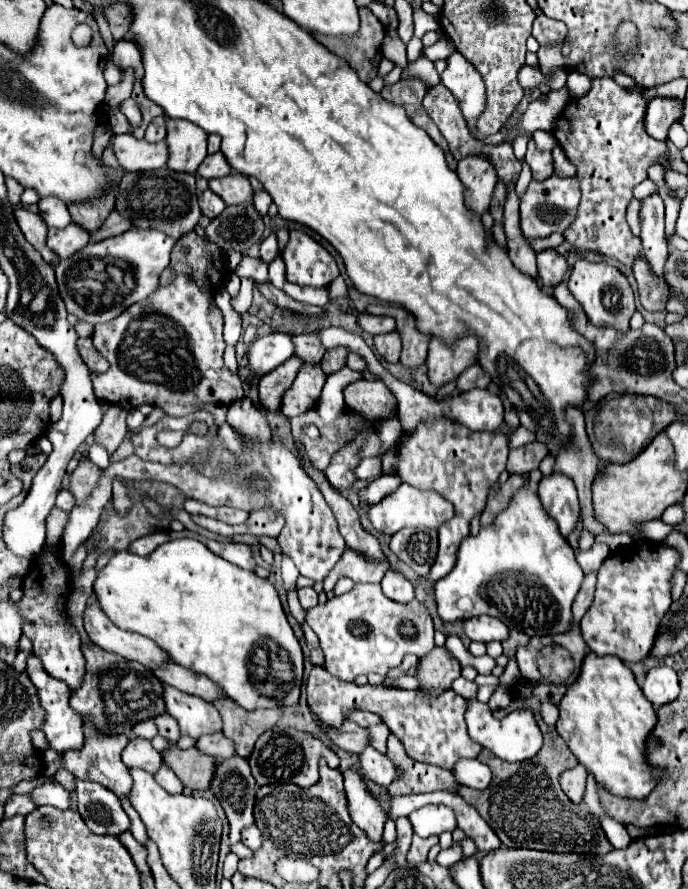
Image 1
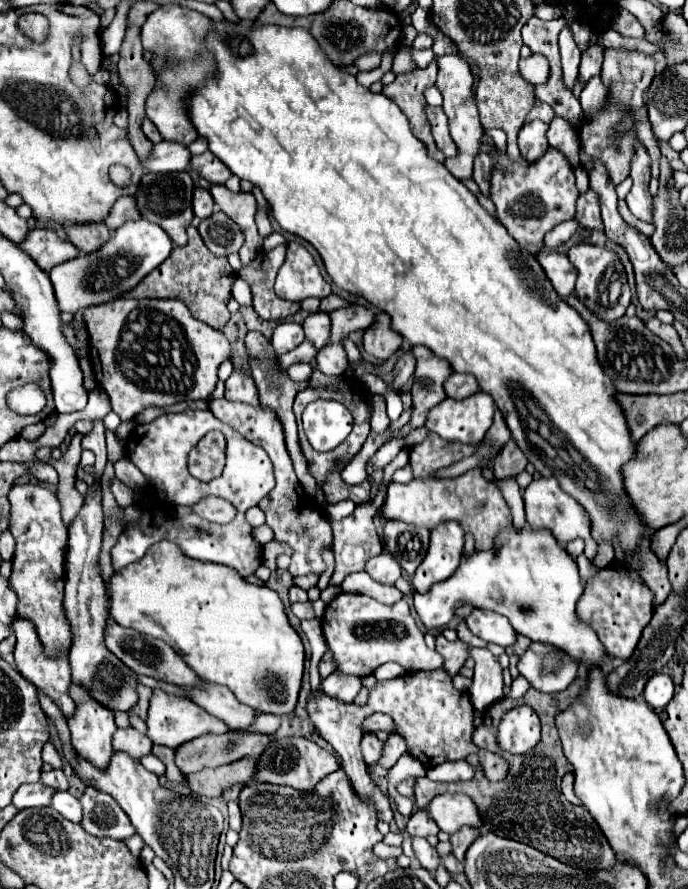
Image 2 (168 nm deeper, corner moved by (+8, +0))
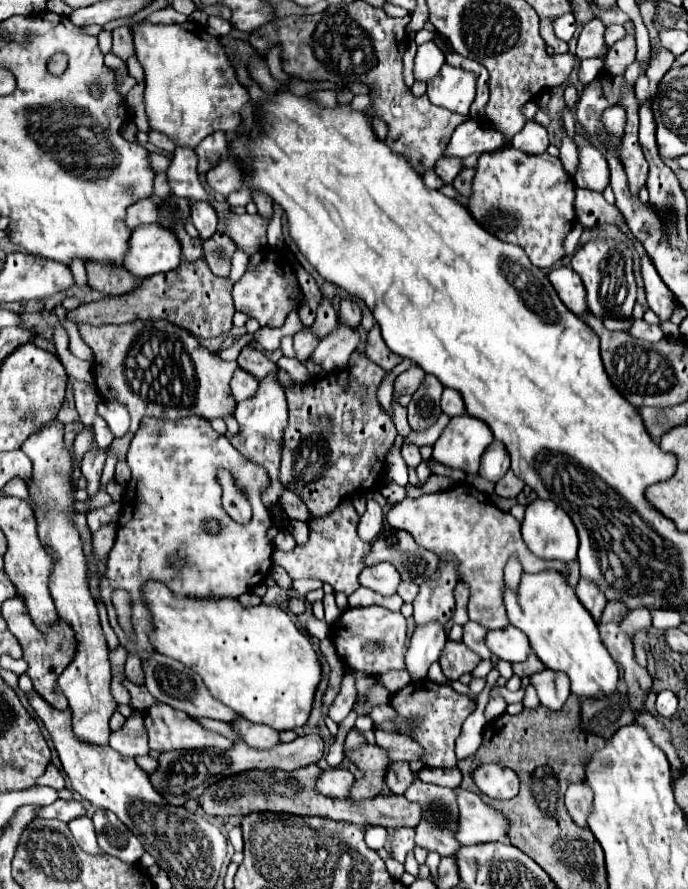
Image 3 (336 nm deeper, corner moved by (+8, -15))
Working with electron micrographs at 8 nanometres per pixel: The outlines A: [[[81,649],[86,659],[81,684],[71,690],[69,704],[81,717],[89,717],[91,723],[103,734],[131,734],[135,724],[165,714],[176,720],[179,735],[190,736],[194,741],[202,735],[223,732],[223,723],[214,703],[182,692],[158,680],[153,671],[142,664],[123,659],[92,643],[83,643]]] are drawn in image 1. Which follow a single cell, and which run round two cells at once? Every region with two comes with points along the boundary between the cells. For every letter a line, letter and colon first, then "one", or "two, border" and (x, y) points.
A: two, border (163, 683), (161, 696), (166, 712)

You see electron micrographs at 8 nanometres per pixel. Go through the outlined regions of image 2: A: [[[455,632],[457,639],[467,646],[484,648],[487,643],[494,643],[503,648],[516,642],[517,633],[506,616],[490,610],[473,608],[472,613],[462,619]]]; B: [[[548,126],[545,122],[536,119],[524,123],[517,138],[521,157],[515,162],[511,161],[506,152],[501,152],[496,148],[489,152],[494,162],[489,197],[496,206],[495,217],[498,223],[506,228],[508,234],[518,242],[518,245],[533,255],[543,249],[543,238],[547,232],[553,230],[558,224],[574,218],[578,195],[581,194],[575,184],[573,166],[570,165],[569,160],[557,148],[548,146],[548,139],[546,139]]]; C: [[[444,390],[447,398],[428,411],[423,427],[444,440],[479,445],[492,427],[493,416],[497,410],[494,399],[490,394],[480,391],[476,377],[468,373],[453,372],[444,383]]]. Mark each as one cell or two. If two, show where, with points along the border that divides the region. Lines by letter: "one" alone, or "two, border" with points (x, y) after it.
A: two, border (465, 619), (468, 629), (487, 642)
B: two, border (550, 148), (532, 162), (521, 157)
C: two, border (479, 391), (461, 399), (447, 397)

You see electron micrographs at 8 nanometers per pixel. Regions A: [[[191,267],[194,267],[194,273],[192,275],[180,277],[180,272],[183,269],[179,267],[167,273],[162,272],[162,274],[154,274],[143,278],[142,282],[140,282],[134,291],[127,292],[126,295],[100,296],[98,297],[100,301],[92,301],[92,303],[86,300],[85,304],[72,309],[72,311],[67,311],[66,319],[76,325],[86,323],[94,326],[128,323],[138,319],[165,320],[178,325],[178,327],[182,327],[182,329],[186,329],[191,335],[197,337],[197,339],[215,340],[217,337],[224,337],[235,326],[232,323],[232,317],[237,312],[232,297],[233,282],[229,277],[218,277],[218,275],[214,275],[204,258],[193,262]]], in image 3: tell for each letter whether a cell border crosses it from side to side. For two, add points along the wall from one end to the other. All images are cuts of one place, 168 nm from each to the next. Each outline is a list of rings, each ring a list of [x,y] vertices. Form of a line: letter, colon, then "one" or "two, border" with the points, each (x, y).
A: one

